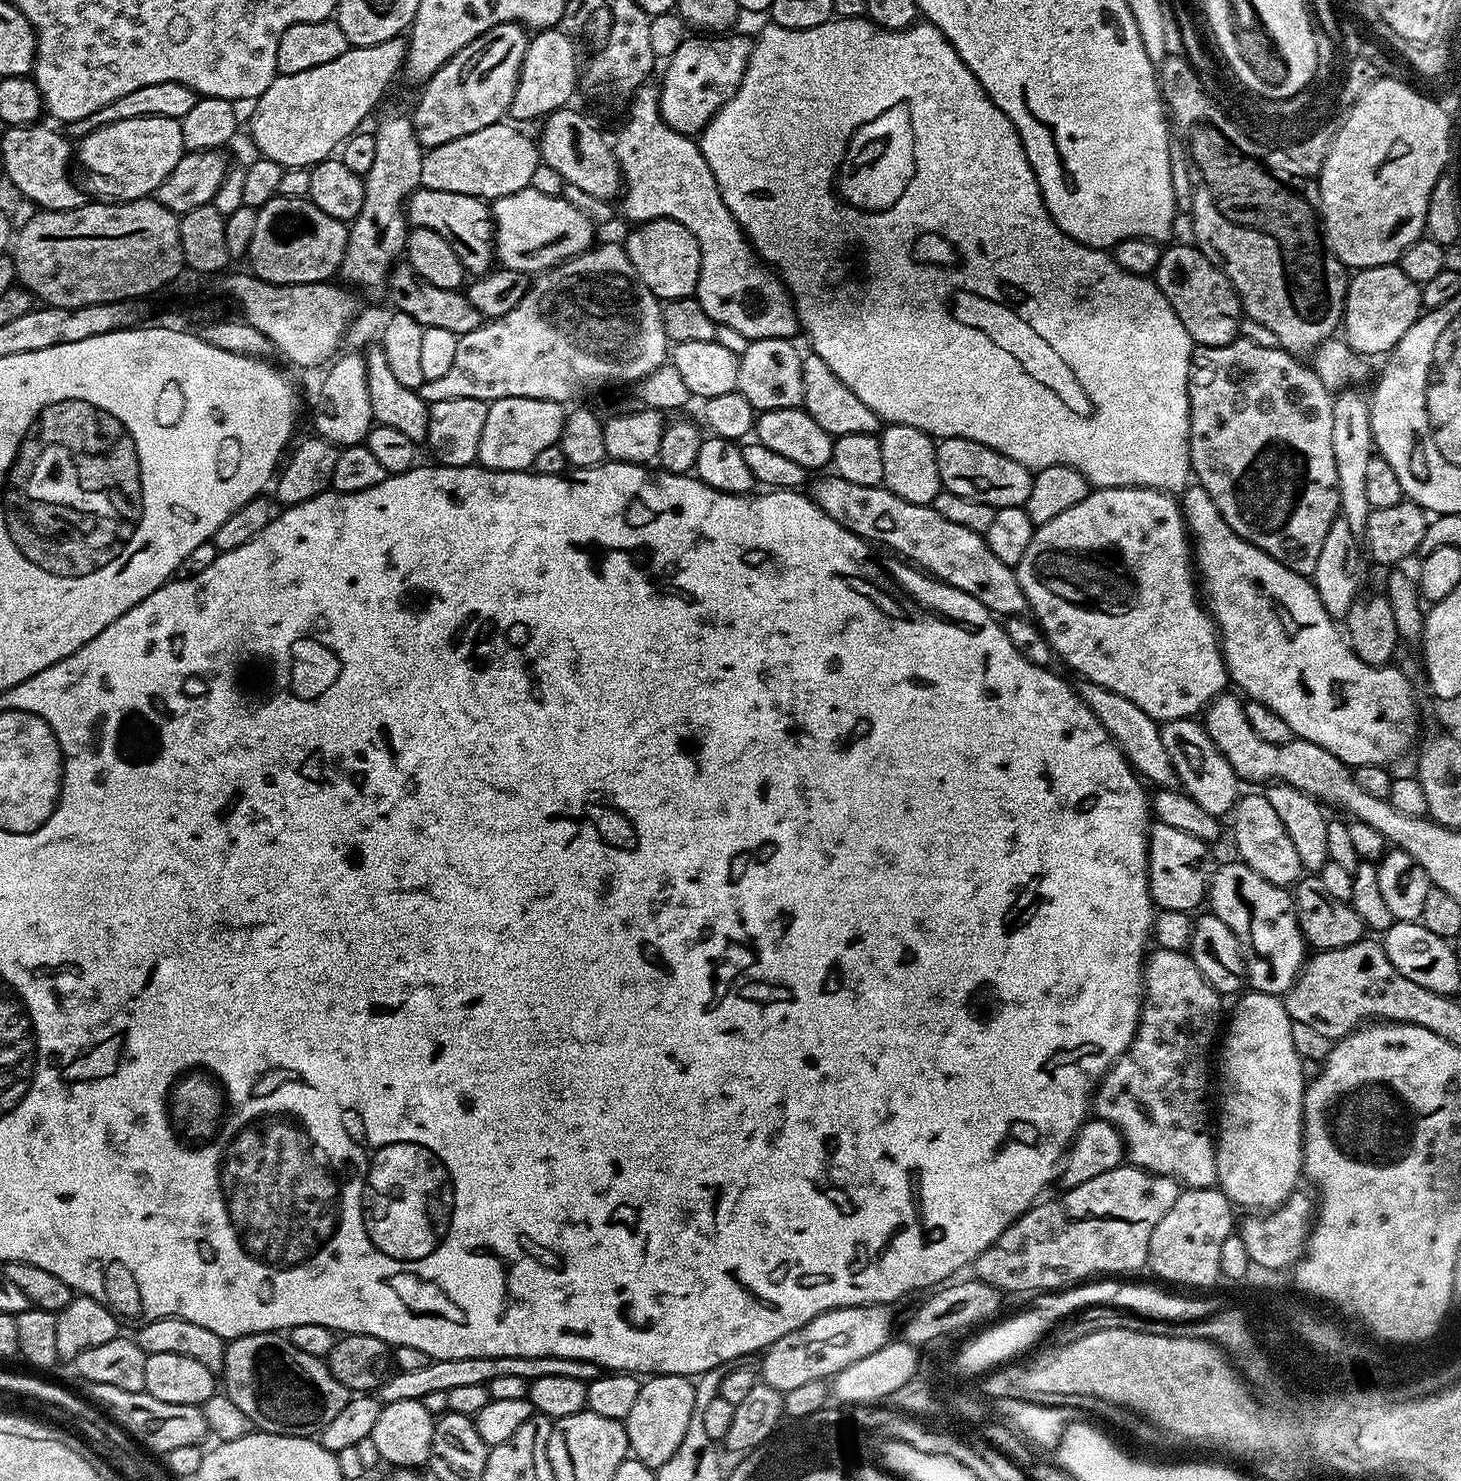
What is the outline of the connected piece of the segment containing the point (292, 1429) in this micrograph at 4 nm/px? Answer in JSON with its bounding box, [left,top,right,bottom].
[222,1332,350,1437]

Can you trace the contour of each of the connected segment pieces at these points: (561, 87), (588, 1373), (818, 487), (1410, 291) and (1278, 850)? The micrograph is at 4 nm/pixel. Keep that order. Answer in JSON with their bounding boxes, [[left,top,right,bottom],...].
[[508,27,582,121],[378,1356,602,1405],[810,474,1029,617],[1342,264,1424,358],[1232,792,1302,886]]

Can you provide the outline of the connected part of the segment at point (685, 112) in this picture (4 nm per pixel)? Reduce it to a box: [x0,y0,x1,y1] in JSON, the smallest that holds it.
[658,34,754,137]

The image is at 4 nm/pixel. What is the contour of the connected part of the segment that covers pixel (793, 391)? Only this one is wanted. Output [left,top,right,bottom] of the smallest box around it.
[737,340,804,412]

